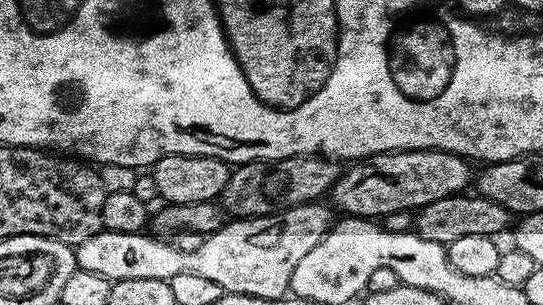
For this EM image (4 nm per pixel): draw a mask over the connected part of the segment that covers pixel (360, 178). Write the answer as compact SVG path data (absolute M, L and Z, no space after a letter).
M385 151L347 166L350 168L339 174L329 198L334 199L333 206L338 206L346 217L378 221L388 213L416 213L424 205L440 201L440 197L463 194L472 183L469 166L463 156L450 151Z

